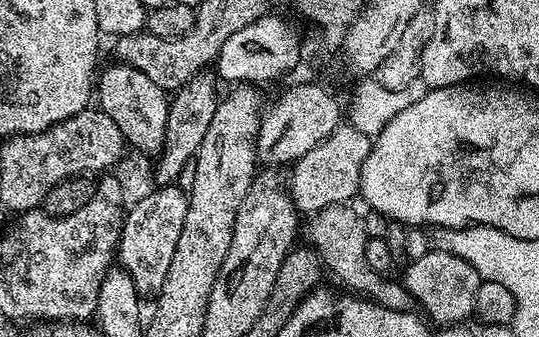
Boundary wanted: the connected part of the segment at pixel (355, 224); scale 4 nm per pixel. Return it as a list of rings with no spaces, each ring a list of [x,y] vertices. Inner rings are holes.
[[[334,205],[323,208],[315,213],[307,230],[305,227],[304,236],[307,236],[307,243],[318,253],[320,261],[341,280],[345,289],[353,293],[365,296],[374,303],[384,306],[385,309],[396,310],[397,312],[411,312],[415,309],[414,298],[409,294],[401,281],[390,280],[391,277],[372,270],[365,259],[365,247],[369,240],[364,230],[364,218],[352,208],[351,205]]]

